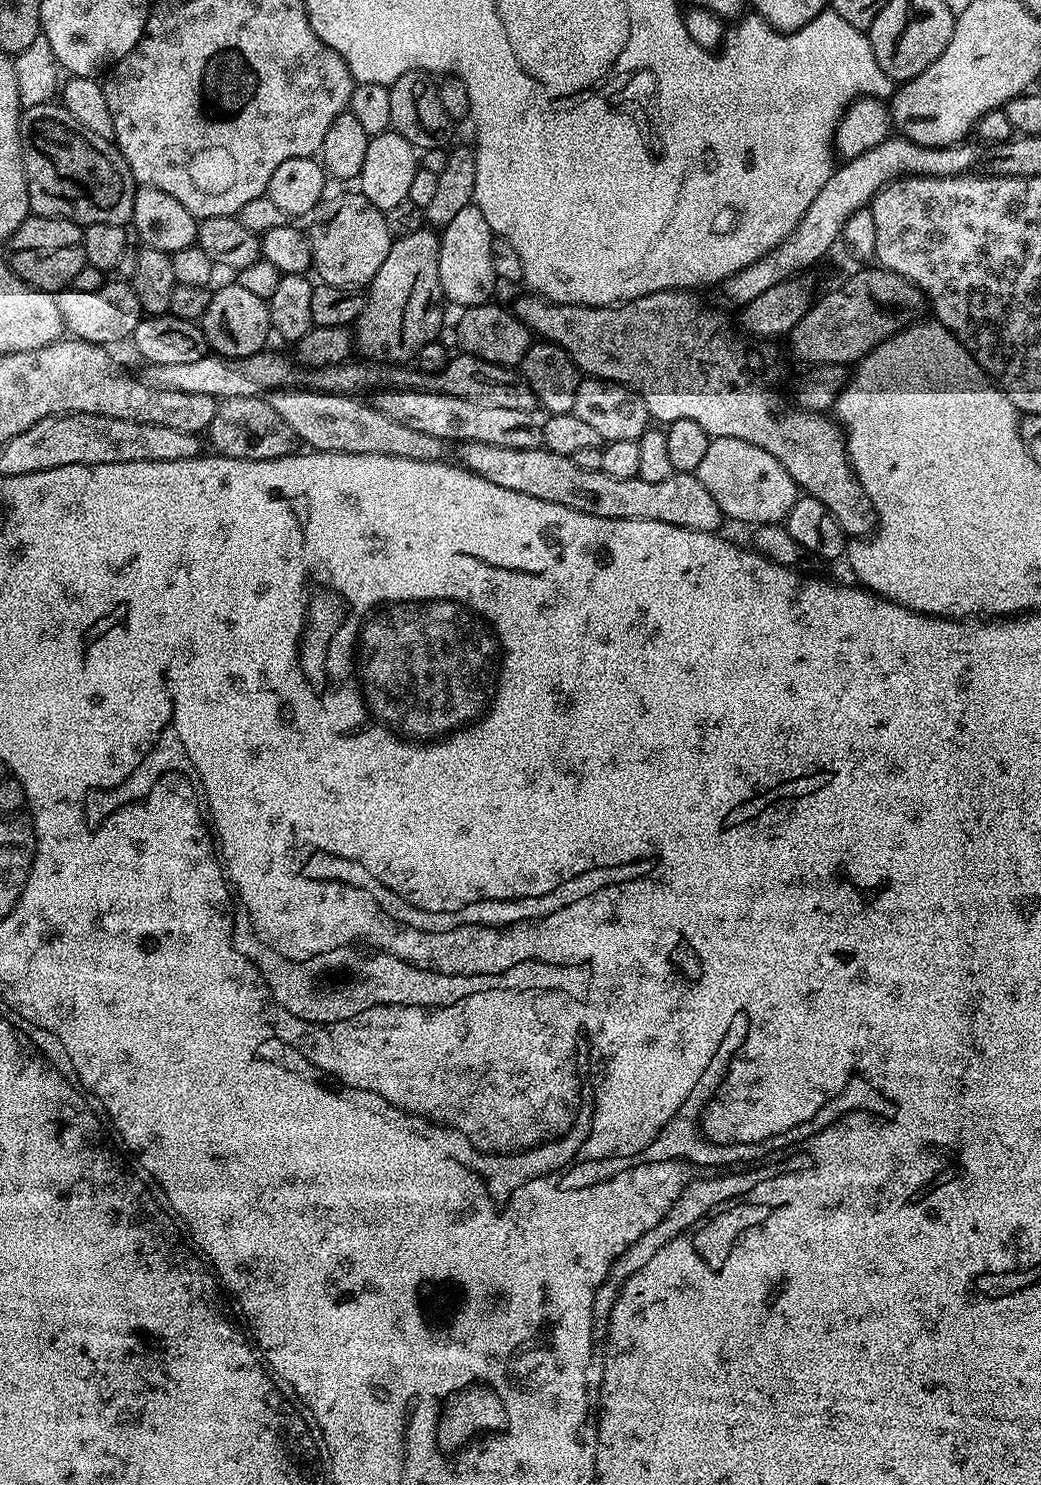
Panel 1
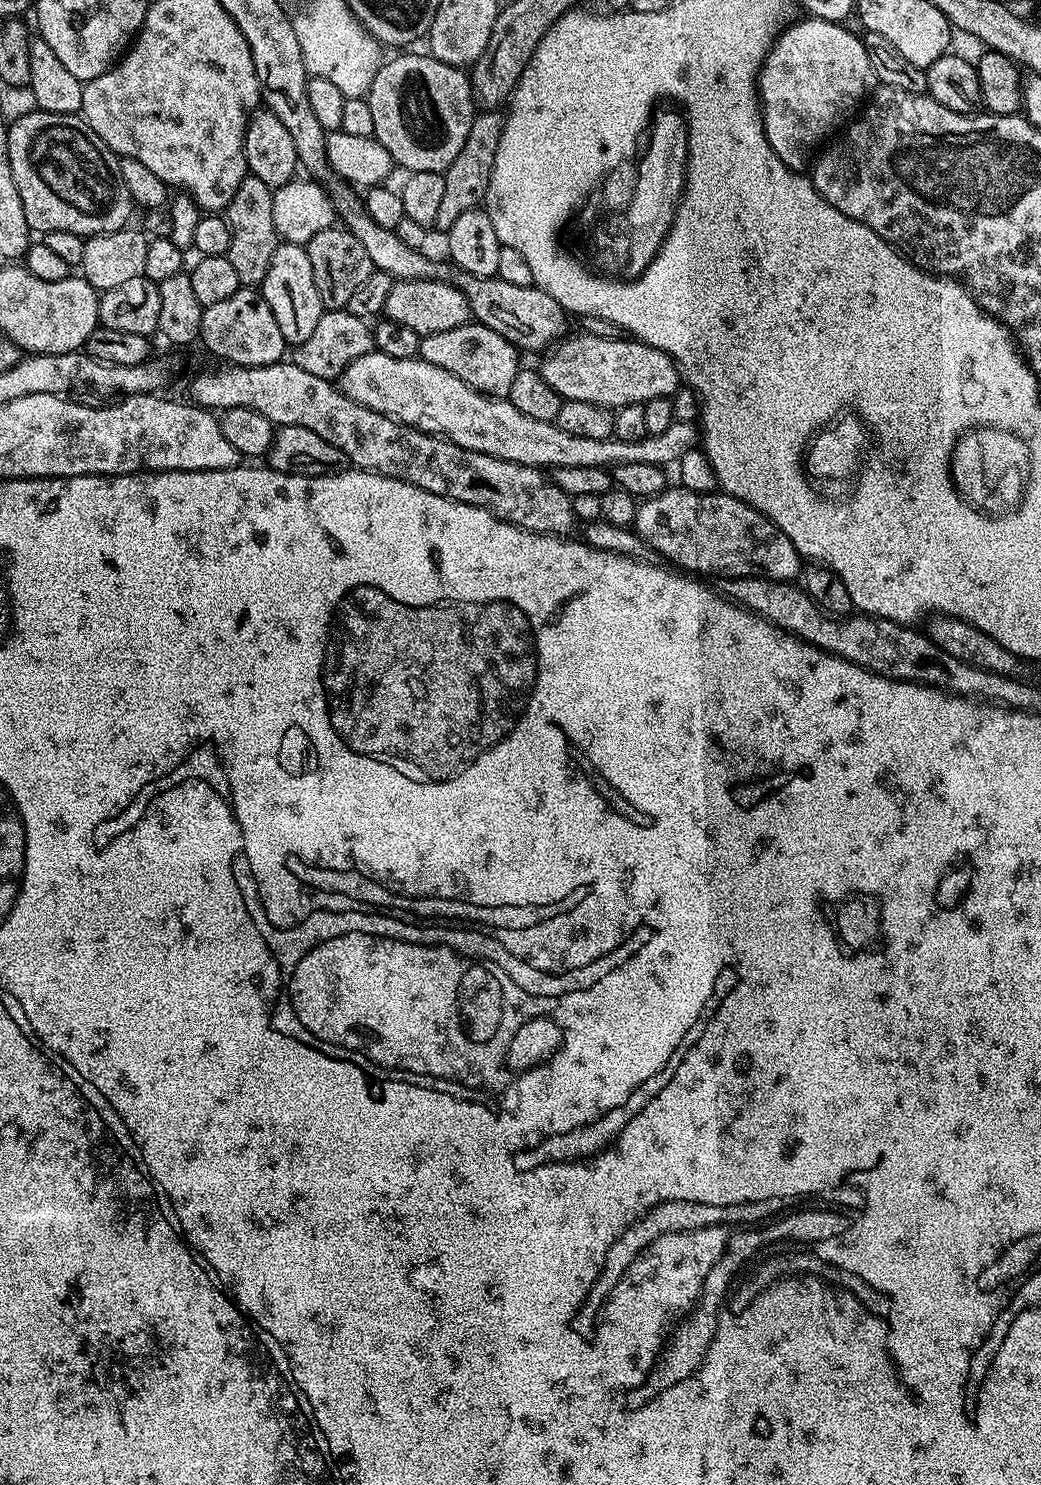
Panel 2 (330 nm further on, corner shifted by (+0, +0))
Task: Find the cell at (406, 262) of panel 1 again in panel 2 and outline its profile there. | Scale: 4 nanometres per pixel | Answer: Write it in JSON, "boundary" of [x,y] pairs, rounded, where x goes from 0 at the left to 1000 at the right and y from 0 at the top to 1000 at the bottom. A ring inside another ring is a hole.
{"boundary":[[[461,74],[454,78],[451,90],[448,90],[448,96],[444,101],[440,101],[440,106],[436,106],[436,109],[432,109],[426,116],[428,126],[418,150],[420,154],[429,155],[436,152],[440,144],[462,139],[463,135],[468,133],[475,104],[478,104],[478,93],[482,93],[484,87],[484,79],[485,76],[480,74]]]}

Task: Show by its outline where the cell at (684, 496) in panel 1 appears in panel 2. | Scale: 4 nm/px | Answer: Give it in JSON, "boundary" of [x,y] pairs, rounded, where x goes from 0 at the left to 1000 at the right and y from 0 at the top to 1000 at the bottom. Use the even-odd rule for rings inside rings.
{"boundary":[[[644,327],[631,334],[623,334],[612,341],[609,358],[626,368],[631,375],[639,374],[646,377],[642,378],[661,387],[683,389],[730,388],[733,391],[761,392],[770,385],[770,375],[763,365],[759,365],[759,362],[755,362],[755,360],[751,360],[751,357],[737,350],[728,343],[692,330],[675,332],[665,331],[656,327]]]}

